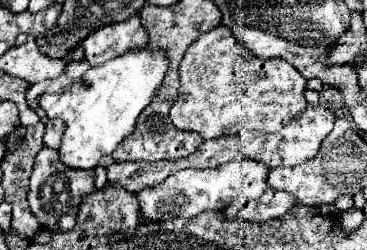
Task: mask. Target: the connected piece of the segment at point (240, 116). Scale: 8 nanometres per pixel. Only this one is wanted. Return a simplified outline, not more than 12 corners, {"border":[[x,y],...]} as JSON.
{"border":[[224,25],[188,47],[170,119],[276,133],[308,105],[288,61]]}

